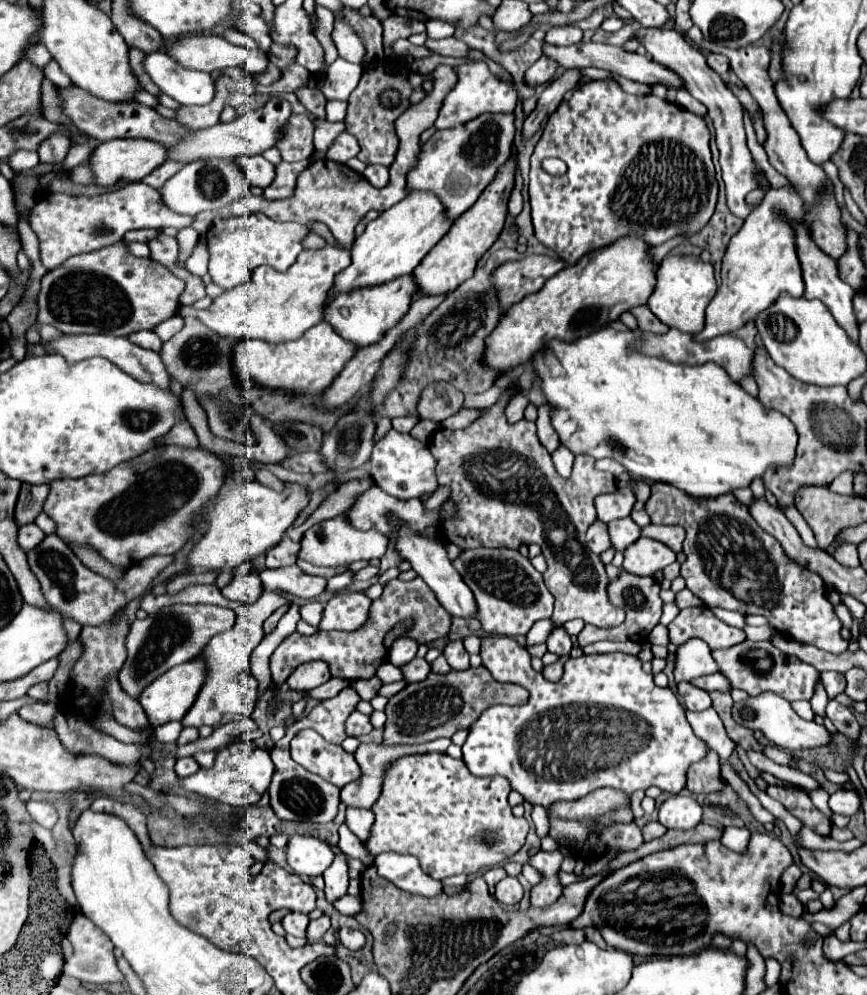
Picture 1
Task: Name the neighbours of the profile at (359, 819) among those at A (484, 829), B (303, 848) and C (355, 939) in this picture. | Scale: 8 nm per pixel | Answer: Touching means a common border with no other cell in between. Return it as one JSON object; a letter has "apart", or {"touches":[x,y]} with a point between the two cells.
{"A":{"touches":[372,823]},"B":"apart","C":"apart"}

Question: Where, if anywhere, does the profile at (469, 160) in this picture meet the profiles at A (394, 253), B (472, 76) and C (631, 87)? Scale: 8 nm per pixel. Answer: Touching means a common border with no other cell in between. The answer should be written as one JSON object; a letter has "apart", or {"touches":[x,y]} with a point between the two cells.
{"A":{"touches":[438,198]},"B":{"touches":[475,118]},"C":"apart"}

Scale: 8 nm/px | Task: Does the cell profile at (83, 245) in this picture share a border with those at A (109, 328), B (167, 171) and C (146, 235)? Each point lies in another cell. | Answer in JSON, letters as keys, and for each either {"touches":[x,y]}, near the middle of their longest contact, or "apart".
{"A":{"touches":[84,253]},"B":{"touches":[150,185]},"C":{"touches":[141,228]}}

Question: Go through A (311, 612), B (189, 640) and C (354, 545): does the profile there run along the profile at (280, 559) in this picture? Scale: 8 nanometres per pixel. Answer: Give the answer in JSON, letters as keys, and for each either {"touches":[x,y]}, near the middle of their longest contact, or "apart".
{"A":"apart","B":"apart","C":{"touches":[299,550]}}

